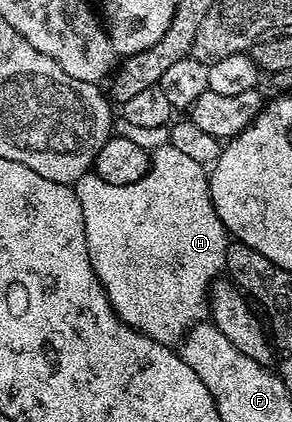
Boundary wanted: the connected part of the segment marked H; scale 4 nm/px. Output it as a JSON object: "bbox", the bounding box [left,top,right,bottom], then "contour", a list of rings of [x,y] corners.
{"bbox":[73,142,228,345],"contour":[[[163,142],[163,147],[158,147],[150,155],[150,167],[146,175],[140,181],[132,185],[108,185],[98,175],[87,173],[81,175],[77,183],[73,184],[76,197],[80,201],[80,209],[84,209],[84,237],[88,245],[88,257],[90,264],[100,285],[106,290],[108,301],[129,327],[134,327],[140,333],[144,333],[149,339],[155,339],[157,343],[174,345],[181,340],[182,336],[203,322],[208,315],[208,296],[210,287],[223,274],[226,266],[226,248],[228,246],[228,232],[226,226],[220,221],[216,209],[212,205],[210,196],[210,176],[204,173],[204,167],[183,154],[182,150],[176,149],[169,142]]]}

